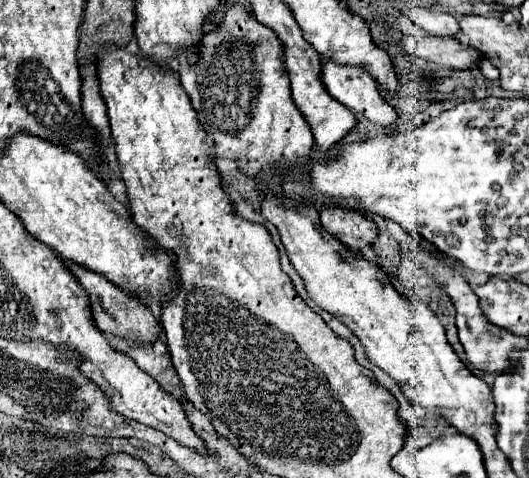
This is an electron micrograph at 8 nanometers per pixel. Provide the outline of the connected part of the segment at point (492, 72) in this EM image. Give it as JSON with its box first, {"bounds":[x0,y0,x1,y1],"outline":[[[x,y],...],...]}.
{"bounds":[478,58,499,80],"outline":[[[483,58],[479,61],[478,68],[482,70],[482,74],[489,80],[499,78],[499,70],[487,58]]]}

